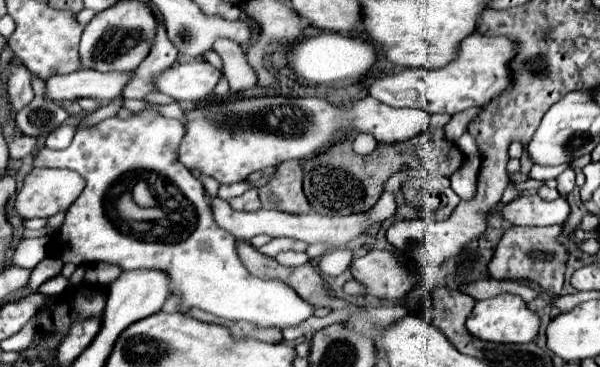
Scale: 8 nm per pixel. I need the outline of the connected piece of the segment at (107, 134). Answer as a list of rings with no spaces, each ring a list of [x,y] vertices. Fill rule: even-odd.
[[[146,107],[128,119],[108,117],[90,129],[78,131],[74,135],[74,141],[70,143],[70,147],[66,147],[62,151],[54,151],[48,147],[40,149],[34,157],[34,167],[64,167],[64,169],[78,171],[86,179],[86,187],[84,187],[82,195],[66,211],[66,219],[56,237],[58,249],[52,249],[50,255],[58,257],[64,263],[74,263],[74,265],[110,263],[110,265],[118,265],[122,271],[132,271],[132,269],[164,271],[172,285],[170,295],[180,299],[180,313],[188,313],[192,307],[198,307],[198,309],[218,315],[222,319],[230,319],[230,321],[244,319],[244,321],[256,323],[258,327],[280,327],[280,329],[298,325],[300,321],[308,319],[314,313],[312,305],[300,301],[300,297],[296,297],[296,293],[292,293],[292,289],[288,289],[288,285],[284,285],[282,281],[264,281],[246,271],[246,267],[242,265],[242,261],[236,253],[232,233],[218,227],[216,221],[212,221],[212,211],[210,211],[210,203],[206,201],[204,185],[188,169],[184,169],[184,165],[180,165],[180,161],[176,157],[176,149],[178,149],[182,137],[184,137],[184,125],[178,119],[164,117],[156,109]],[[150,173],[156,173],[156,185],[154,185],[156,197],[168,197],[168,201],[178,201],[178,205],[180,205],[178,211],[182,213],[182,209],[184,209],[184,215],[190,217],[190,227],[194,227],[194,229],[192,229],[192,233],[184,233],[186,239],[180,237],[178,241],[174,239],[174,243],[166,243],[166,229],[156,227],[154,239],[146,241],[144,239],[144,223],[132,221],[132,227],[124,225],[118,219],[118,213],[112,211],[116,199],[124,193],[124,187],[134,187],[136,181],[140,181],[140,179],[146,181],[150,177]]]

